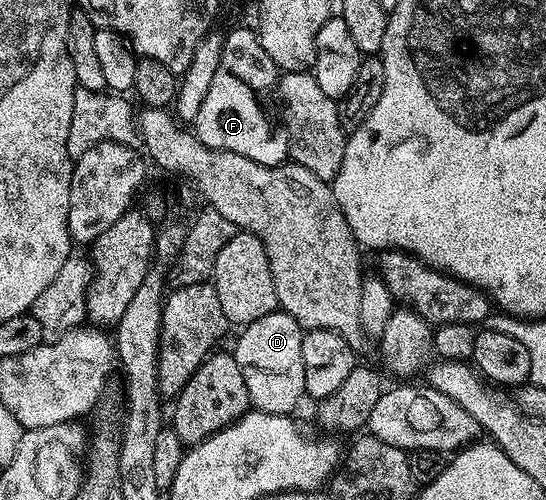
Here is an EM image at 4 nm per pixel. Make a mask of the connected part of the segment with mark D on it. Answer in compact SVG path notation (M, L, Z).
M275 311L256 319L245 326L232 346L240 375L248 387L251 406L263 413L290 415L295 411L298 400L304 397L304 351L302 350L303 328L292 319L292 315Z

